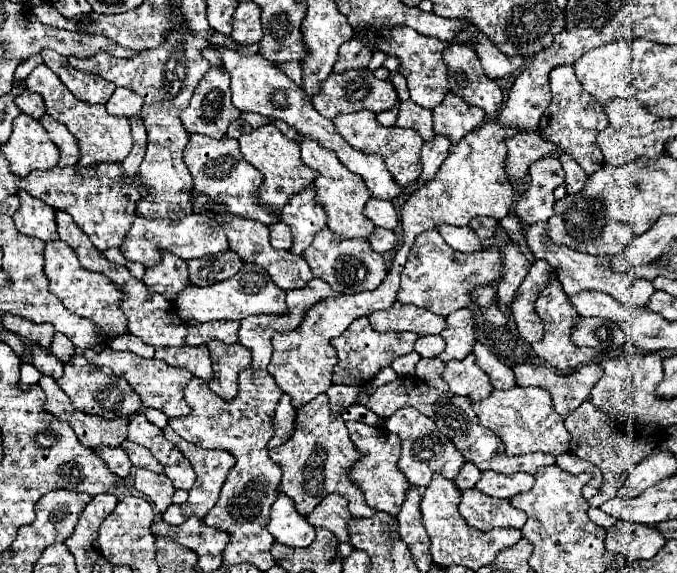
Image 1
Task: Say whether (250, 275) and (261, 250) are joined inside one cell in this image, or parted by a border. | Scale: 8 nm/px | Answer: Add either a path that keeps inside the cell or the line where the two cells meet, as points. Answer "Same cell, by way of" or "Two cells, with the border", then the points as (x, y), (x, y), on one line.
Two cells, with the border (244, 263), (259, 265), (264, 271), (267, 271), (271, 280), (281, 290), (286, 291)

